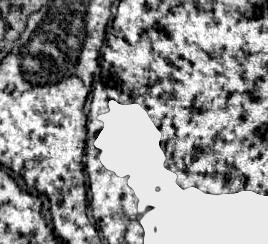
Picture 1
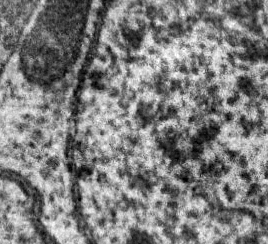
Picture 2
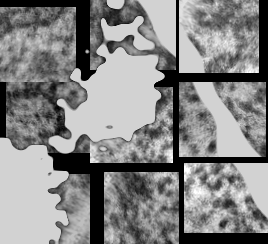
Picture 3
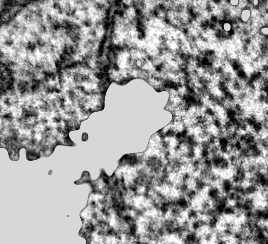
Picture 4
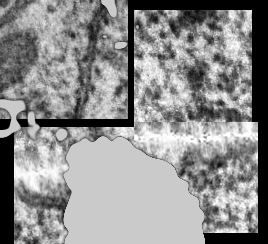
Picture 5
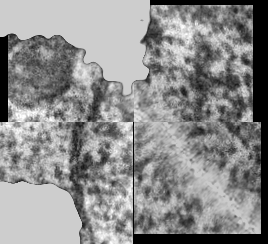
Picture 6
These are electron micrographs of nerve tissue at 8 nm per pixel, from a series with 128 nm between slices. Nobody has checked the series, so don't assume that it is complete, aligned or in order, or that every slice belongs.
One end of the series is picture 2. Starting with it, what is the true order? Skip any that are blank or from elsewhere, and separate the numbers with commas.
2, 1, 6, 5, 4, 3

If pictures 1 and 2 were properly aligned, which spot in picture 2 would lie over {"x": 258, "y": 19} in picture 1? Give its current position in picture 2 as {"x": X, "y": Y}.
{"x": 250, "y": 17}

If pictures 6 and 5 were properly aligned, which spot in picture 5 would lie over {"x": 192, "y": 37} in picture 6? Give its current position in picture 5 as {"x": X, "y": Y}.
{"x": 194, "y": 36}

